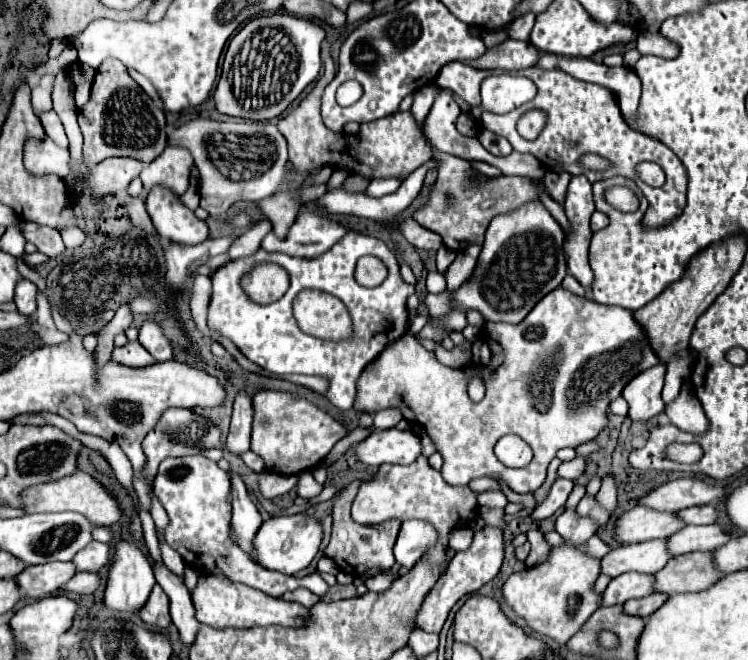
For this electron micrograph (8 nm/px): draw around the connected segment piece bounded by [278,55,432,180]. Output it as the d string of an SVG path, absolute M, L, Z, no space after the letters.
M326 55L324 58L324 74L316 80L312 92L284 118L280 118L278 128L288 140L288 152L290 152L290 162L296 170L300 172L310 172L318 166L334 164L340 168L354 170L356 174L362 174L366 178L388 178L388 176L408 176L422 164L426 164L432 158L432 148L426 144L422 132L416 128L416 122L410 112L398 112L374 122L362 124L362 136L342 136L342 134L332 134L320 114L322 106L322 94L324 88L332 82L336 75L336 67L332 56Z

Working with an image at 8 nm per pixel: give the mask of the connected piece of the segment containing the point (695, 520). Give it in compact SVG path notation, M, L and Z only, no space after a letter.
M714 504L692 506L688 510L680 510L678 514L686 524L714 524L718 520L718 510Z

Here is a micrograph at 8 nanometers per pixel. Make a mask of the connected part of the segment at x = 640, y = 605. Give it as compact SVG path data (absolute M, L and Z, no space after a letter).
M654 592L646 598L638 598L638 600L628 600L624 604L624 612L626 614L632 614L632 616L644 616L648 618L650 614L654 614L664 602L668 600L668 594L662 594L662 592Z

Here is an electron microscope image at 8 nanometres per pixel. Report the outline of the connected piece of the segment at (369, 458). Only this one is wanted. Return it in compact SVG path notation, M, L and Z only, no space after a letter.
M374 430L356 446L356 458L366 466L412 464L420 456L420 438L414 432Z

